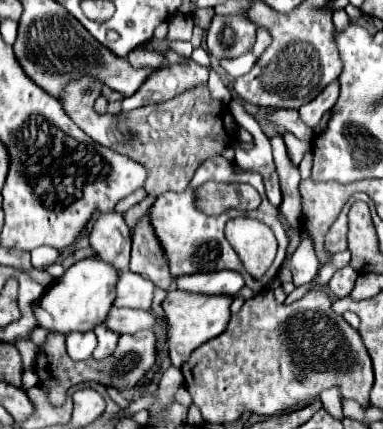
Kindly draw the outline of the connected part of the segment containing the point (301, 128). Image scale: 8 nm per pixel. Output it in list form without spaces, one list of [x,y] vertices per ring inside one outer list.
[[[279,109],[277,113],[271,113],[269,115],[269,121],[275,123],[277,127],[297,135],[299,139],[303,139],[305,143],[311,143],[313,141],[313,129],[309,129],[301,117],[299,117],[299,111],[285,111],[285,109]]]

